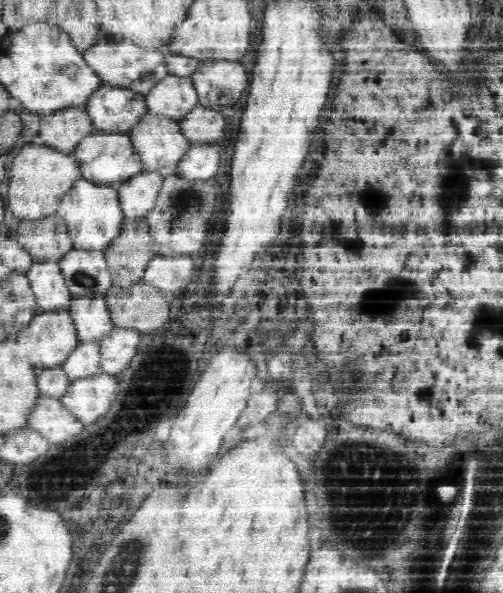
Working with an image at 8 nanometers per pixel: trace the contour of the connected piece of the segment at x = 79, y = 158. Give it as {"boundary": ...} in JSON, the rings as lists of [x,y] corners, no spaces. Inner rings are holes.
{"boundary":[[[96,129],[78,142],[71,155],[78,162],[81,175],[97,183],[118,186],[145,171],[139,153],[134,149],[128,133],[121,134]]]}

